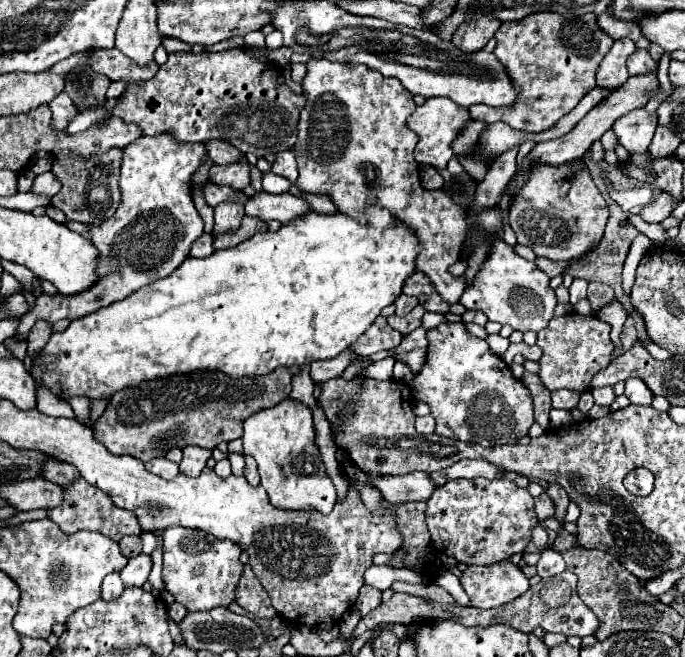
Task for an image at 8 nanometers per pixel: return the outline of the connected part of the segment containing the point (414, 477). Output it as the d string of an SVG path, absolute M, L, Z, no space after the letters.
M413 472L405 476L381 476L381 478L369 476L369 478L389 504L427 502L431 492L435 490L435 482L431 482L431 478L425 472Z

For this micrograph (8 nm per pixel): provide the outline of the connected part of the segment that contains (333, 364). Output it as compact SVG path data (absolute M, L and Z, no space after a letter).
M345 350L345 354L339 354L337 358L331 360L317 360L311 364L311 380L315 384L321 384L325 380L337 378L343 374L343 370L351 364L351 360L355 358L355 354L351 350Z

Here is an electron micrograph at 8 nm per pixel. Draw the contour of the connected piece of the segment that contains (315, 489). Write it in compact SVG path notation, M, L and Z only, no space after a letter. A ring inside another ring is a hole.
M283 400L271 410L261 410L245 420L245 434L243 434L243 448L245 454L253 456L259 464L261 486L267 490L269 502L275 508L285 510L317 510L321 514L329 514L337 502L337 492L331 478L325 472L319 448L315 446L315 430L311 420L311 410L295 400Z

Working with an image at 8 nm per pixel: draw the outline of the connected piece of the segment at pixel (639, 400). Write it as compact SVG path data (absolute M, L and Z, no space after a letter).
M629 378L625 382L625 396L633 404L641 404L641 406L649 406L653 400L653 392L649 392L649 388L641 382L641 378Z

